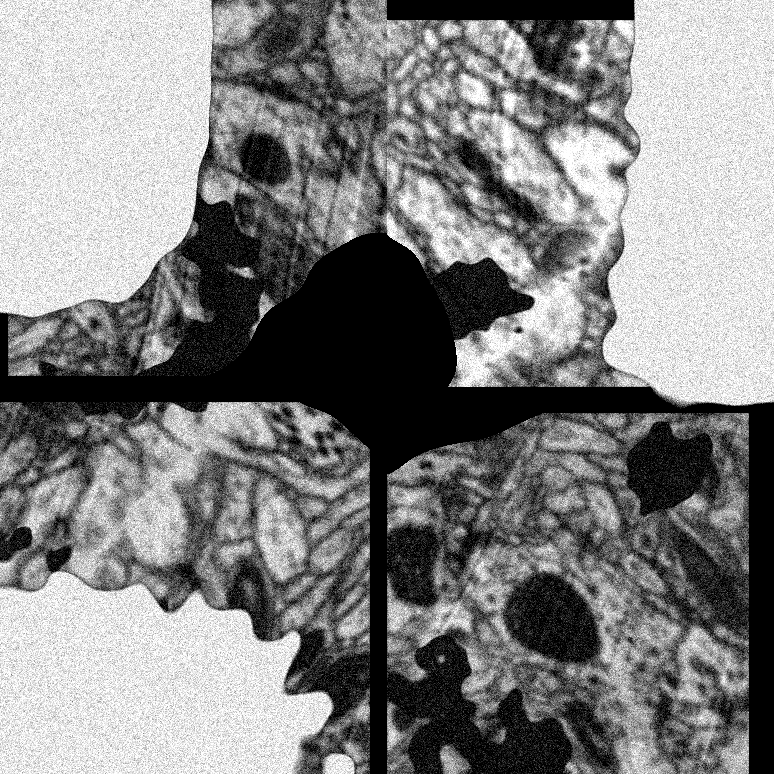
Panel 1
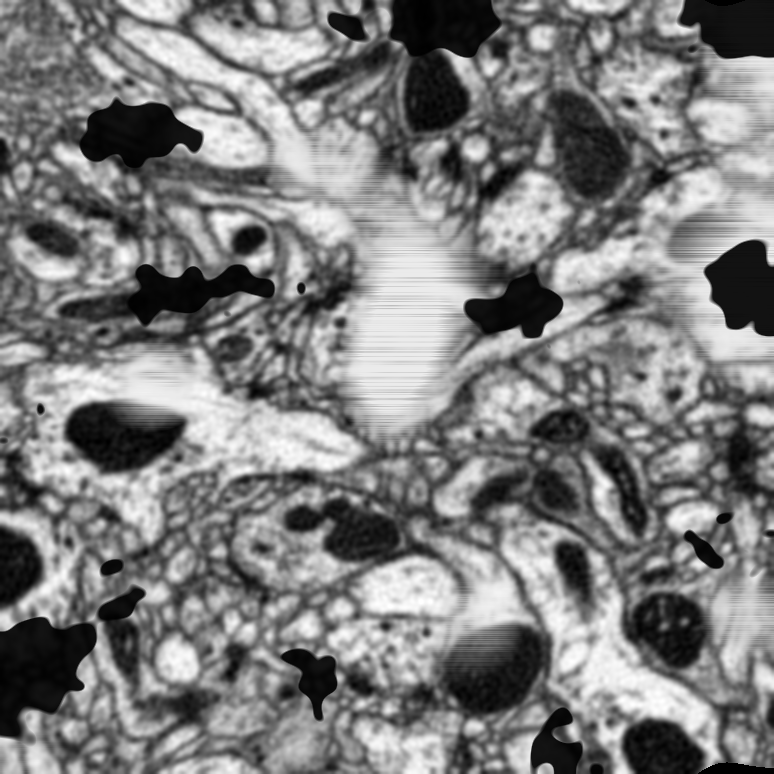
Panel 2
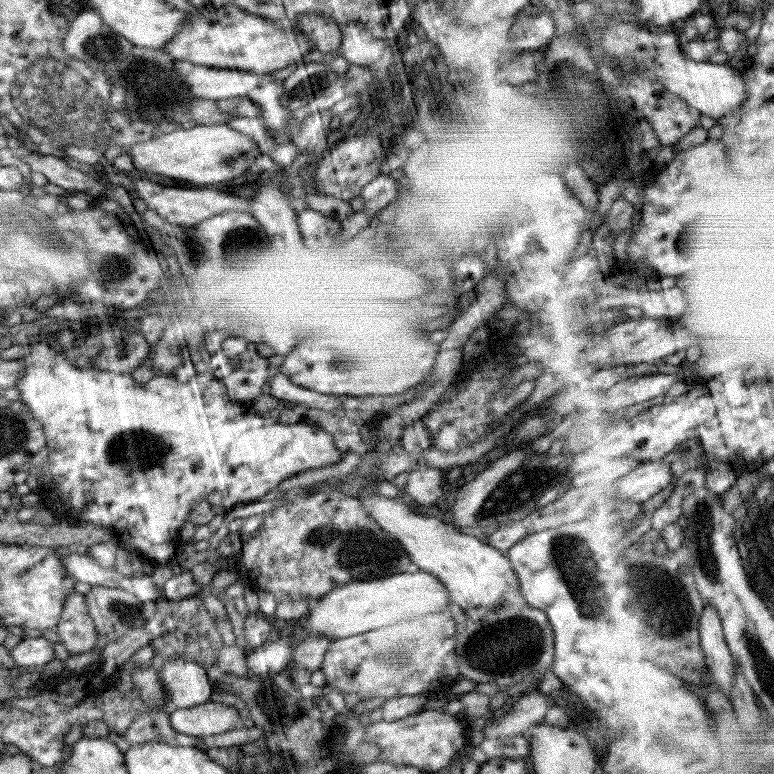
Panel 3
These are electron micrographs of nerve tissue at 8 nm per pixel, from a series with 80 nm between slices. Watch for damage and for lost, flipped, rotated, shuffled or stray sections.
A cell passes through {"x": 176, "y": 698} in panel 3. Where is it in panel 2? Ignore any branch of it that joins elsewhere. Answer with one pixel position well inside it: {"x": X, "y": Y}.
{"x": 174, "y": 658}

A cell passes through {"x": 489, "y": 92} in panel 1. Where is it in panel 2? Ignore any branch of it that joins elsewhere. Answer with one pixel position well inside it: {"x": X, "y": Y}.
{"x": 308, "y": 625}

